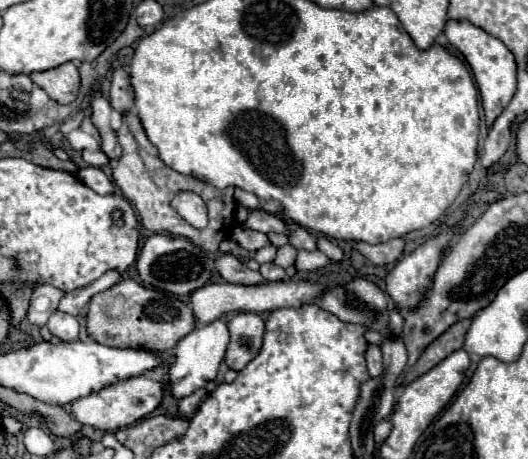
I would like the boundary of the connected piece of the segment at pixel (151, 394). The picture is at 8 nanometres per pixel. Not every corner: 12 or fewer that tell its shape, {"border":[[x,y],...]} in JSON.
{"border":[[135,376],[75,400],[81,424],[115,432],[163,402],[163,382]]}

